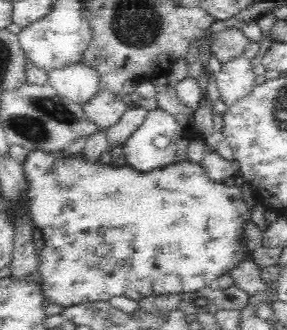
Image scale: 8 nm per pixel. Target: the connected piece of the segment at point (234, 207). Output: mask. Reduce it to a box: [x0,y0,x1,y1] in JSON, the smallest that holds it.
[23,151,253,308]

